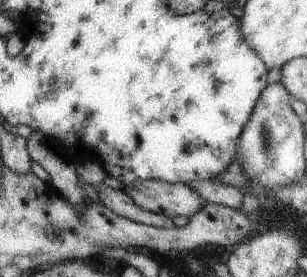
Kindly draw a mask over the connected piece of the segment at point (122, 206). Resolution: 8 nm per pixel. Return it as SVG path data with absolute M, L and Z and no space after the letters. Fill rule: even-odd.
M103 181L95 185L95 189L100 203L123 218L157 228L176 227L174 219L138 207L138 204L122 189L110 188Z

